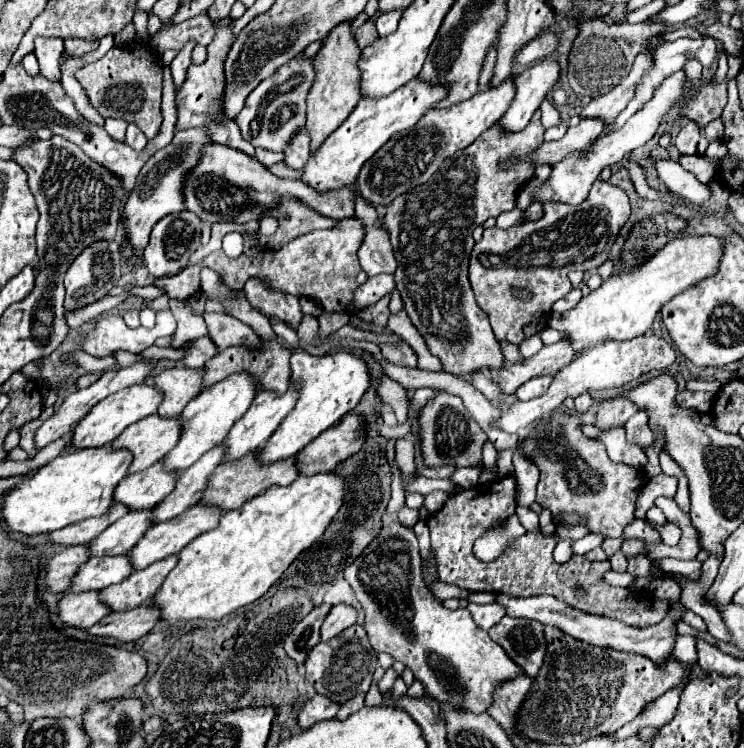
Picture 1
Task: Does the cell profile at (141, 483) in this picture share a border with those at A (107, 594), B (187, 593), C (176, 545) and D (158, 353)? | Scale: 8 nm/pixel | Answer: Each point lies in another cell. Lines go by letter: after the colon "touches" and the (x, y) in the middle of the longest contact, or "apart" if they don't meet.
A: apart
B: apart
C: apart
D: apart

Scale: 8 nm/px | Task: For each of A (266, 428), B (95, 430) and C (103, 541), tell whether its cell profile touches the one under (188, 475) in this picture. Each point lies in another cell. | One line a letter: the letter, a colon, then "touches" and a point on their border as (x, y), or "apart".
A: touches (226, 450)
B: apart
C: touches (153, 515)

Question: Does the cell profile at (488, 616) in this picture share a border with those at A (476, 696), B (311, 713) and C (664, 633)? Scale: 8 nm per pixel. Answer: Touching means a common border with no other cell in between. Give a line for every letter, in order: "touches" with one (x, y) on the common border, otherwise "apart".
A: touches (474, 621)
B: apart
C: touches (503, 605)

